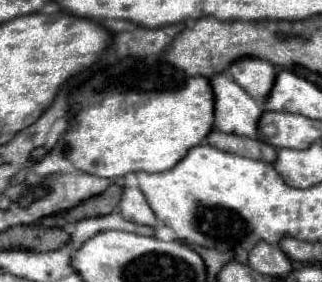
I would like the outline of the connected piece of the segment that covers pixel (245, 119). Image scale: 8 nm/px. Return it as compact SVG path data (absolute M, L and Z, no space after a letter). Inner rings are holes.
M226 73L212 79L214 89L214 127L222 133L256 139L256 121L260 121L262 105L252 99L240 85L228 79Z

